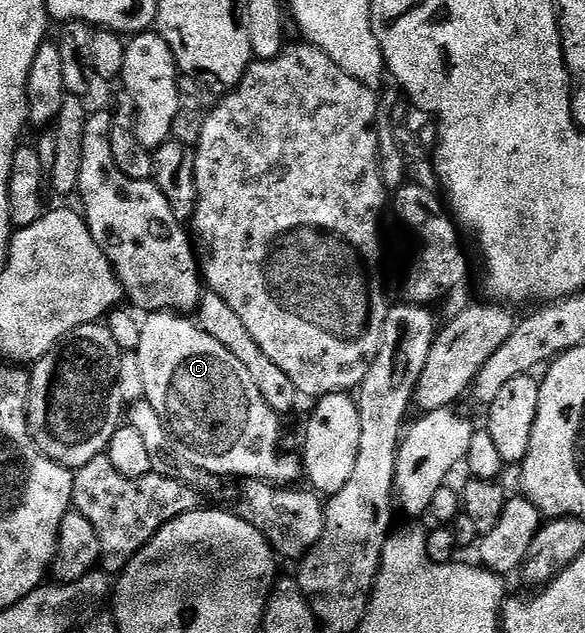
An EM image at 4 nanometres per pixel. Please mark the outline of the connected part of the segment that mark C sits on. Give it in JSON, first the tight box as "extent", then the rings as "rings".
{"extent":[135,311,303,487],"rings":[[[162,311],[149,313],[146,318],[140,322],[139,347],[135,351],[139,372],[143,374],[144,400],[155,407],[161,424],[176,441],[182,462],[203,467],[203,471],[211,471],[222,479],[237,477],[267,481],[282,487],[300,482],[303,477],[301,458],[296,452],[280,453],[277,450],[282,418],[274,413],[267,399],[259,395],[259,387],[255,387],[255,379],[251,379],[247,367],[243,367],[243,363],[239,363],[223,343],[215,343],[215,339],[211,339],[211,335],[188,316]]]}

